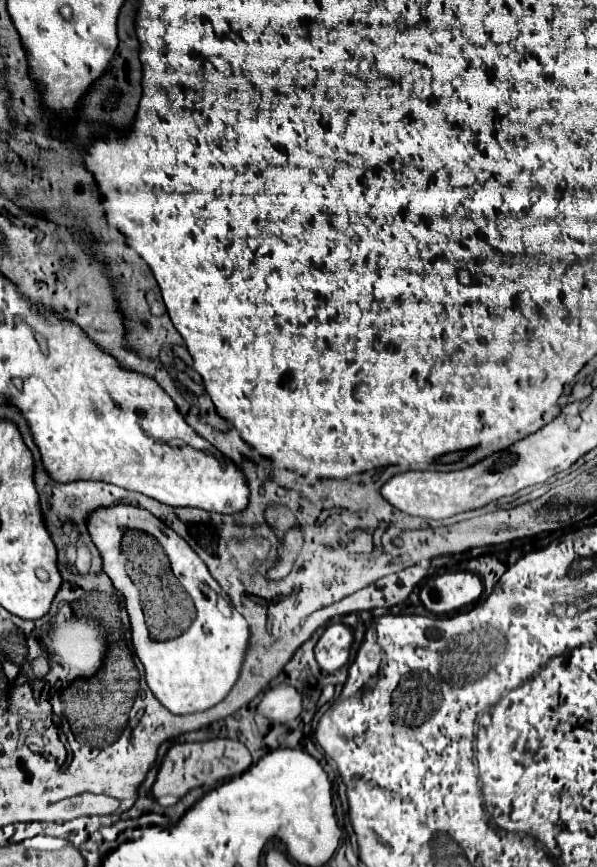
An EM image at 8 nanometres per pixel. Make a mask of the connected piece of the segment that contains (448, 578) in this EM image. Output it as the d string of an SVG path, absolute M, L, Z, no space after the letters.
M458 571L428 577L420 589L420 599L428 611L444 615L478 601L482 591L482 579L476 573Z

